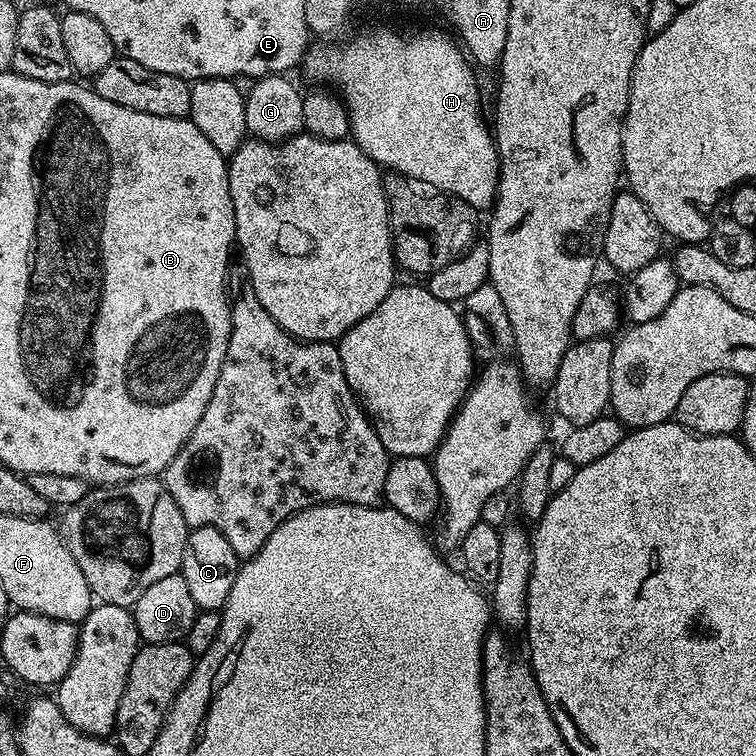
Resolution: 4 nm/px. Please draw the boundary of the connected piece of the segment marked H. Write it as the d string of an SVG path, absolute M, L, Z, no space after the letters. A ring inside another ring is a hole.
M380 28L373 36L360 36L357 40L346 41L345 44L320 42L317 43L320 44L317 48L309 47L305 51L302 69L304 68L305 74L310 79L325 80L328 83L325 85L335 86L338 89L344 106L348 109L348 121L352 123L351 139L374 163L380 165L381 169L392 174L406 176L409 180L419 182L421 185L429 184L430 187L437 188L440 192L449 192L450 195L465 200L472 208L488 210L496 202L496 191L500 181L500 155L496 153L493 129L490 127L489 121L488 124L484 121L484 108L480 105L480 84L476 81L477 69L470 63L463 47L447 31L444 32L416 32L413 36L403 36L400 32L391 32L388 28Z

